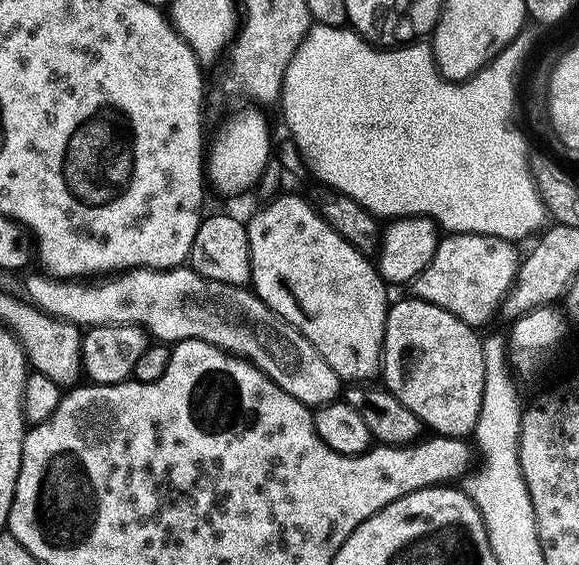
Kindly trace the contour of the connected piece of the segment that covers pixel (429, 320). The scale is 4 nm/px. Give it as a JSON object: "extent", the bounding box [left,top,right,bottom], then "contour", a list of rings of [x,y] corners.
{"extent":[381,297,485,440],"contour":[[[408,297],[393,304],[390,309],[390,316],[386,322],[386,340],[382,346],[382,370],[381,378],[384,380],[384,386],[387,391],[390,391],[396,398],[402,402],[405,407],[412,409],[412,413],[416,413],[416,417],[427,428],[430,427],[435,436],[445,437],[448,439],[464,439],[469,440],[473,436],[474,430],[478,428],[480,421],[480,409],[484,404],[485,393],[485,365],[484,365],[484,349],[483,349],[483,336],[479,334],[475,328],[470,327],[460,317],[454,316],[450,312],[446,312],[442,308],[438,308],[434,304],[430,304],[426,300],[417,299],[415,297]]]}

